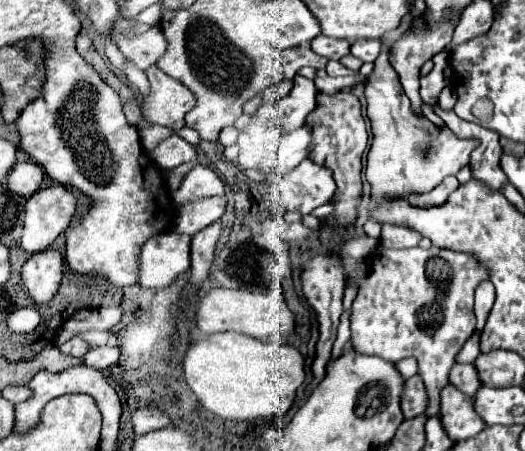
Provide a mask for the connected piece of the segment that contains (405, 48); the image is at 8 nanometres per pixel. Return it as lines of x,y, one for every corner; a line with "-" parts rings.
425,24
425,26
413,26
411,30
403,32
401,38
393,44
391,48
391,54
389,54
389,62
393,64
395,72
399,74
401,78
401,84
403,84
403,90
407,94
407,98
411,100
411,108
417,116
423,116
421,112
421,96
419,96
419,80
421,80
421,74
419,74
419,68
423,66
423,62
427,62
429,58
433,58
437,52
441,52
449,42
451,42
451,34
453,34
453,26
441,26
441,24

